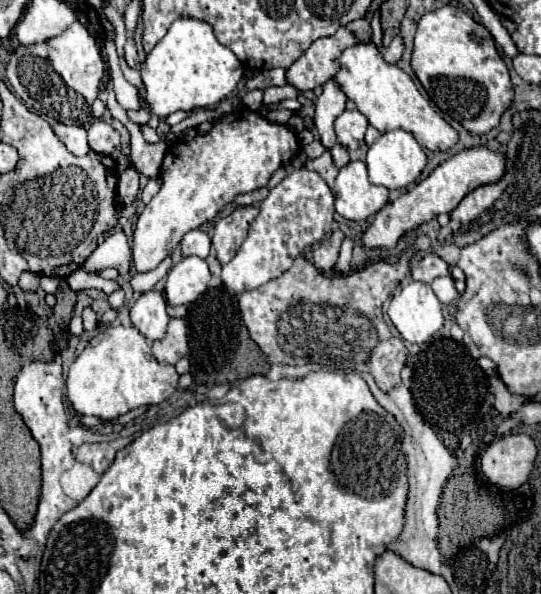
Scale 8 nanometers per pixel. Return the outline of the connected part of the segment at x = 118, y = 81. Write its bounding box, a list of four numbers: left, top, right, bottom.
[105,37,141,109]

